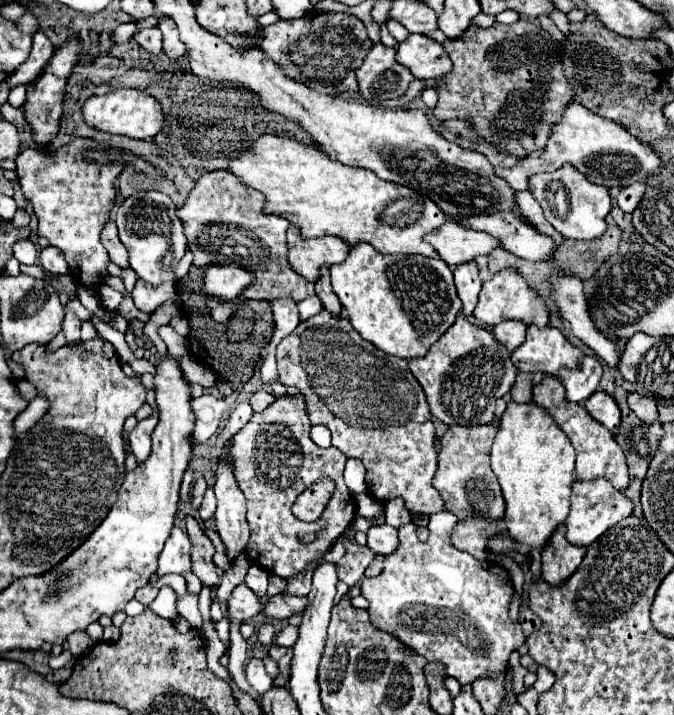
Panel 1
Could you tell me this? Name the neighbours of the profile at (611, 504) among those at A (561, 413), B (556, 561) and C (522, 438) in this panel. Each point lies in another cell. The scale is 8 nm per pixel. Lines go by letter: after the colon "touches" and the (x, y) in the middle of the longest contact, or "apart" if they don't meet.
A: touches (602, 478)
B: touches (568, 541)
C: touches (570, 501)

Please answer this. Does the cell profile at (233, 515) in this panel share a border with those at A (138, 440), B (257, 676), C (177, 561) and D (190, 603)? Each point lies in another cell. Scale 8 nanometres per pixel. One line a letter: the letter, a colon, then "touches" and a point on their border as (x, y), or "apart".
A: apart
B: apart
C: apart
D: apart

